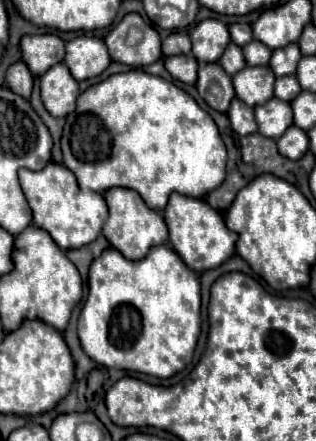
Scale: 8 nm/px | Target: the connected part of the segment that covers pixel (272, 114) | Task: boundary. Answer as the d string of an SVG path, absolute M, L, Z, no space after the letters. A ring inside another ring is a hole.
M271 98L265 104L255 106L255 118L263 136L279 138L293 124L291 104L279 98Z

